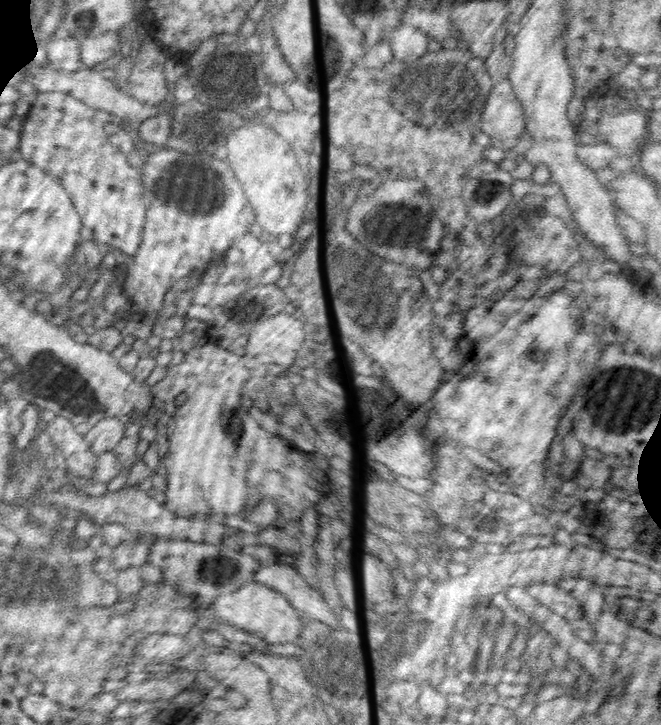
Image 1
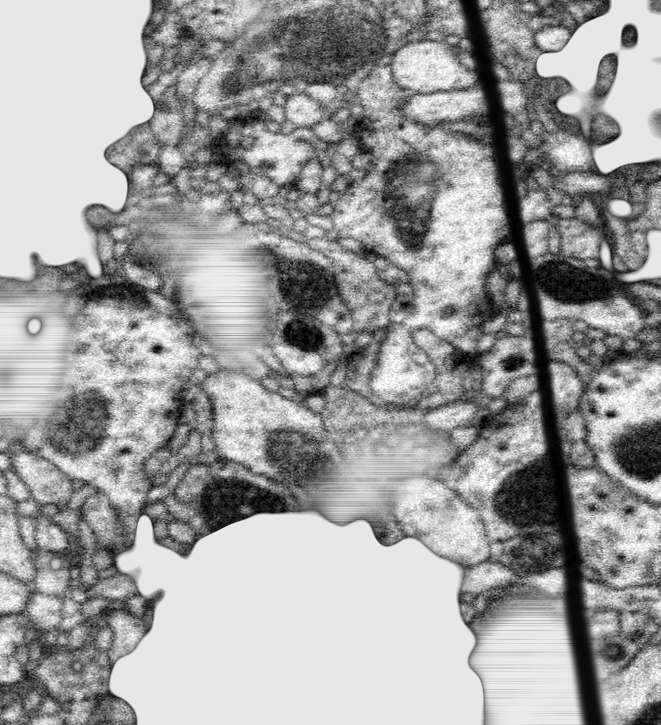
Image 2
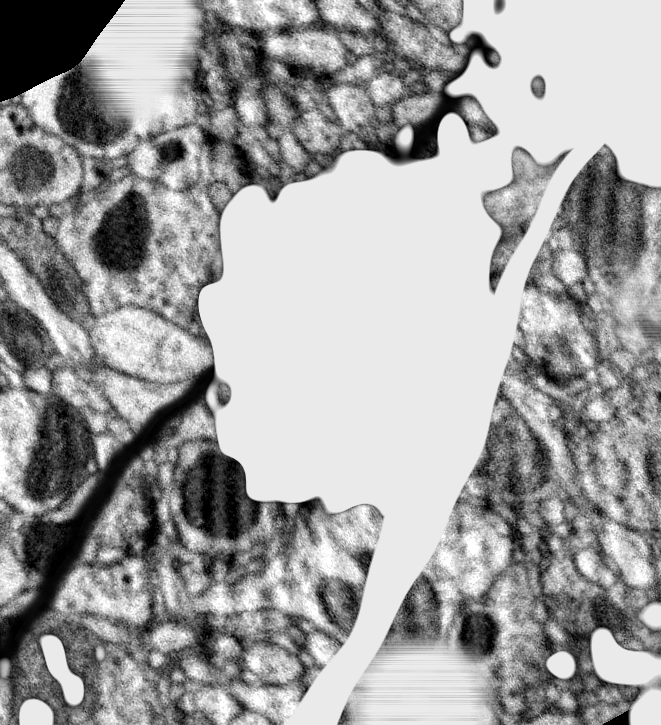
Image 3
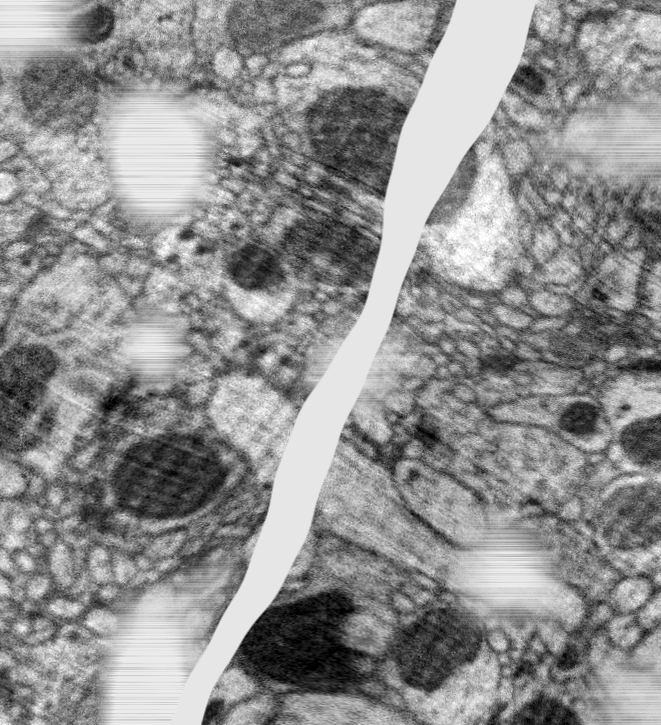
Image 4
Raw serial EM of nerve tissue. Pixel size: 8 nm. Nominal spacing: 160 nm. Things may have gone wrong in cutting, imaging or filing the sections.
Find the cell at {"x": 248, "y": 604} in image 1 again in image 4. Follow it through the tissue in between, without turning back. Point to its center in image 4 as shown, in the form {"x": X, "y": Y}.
{"x": 405, "y": 26}

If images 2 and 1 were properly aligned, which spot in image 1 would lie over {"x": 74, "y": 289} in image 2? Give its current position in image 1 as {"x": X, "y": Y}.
{"x": 559, "y": 485}

